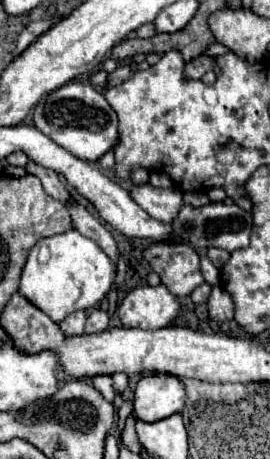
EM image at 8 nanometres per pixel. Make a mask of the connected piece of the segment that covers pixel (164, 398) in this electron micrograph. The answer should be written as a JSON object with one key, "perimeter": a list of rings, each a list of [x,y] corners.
{"perimeter":[[[170,373],[146,375],[134,391],[134,417],[146,423],[180,413],[186,403],[184,383]]]}

